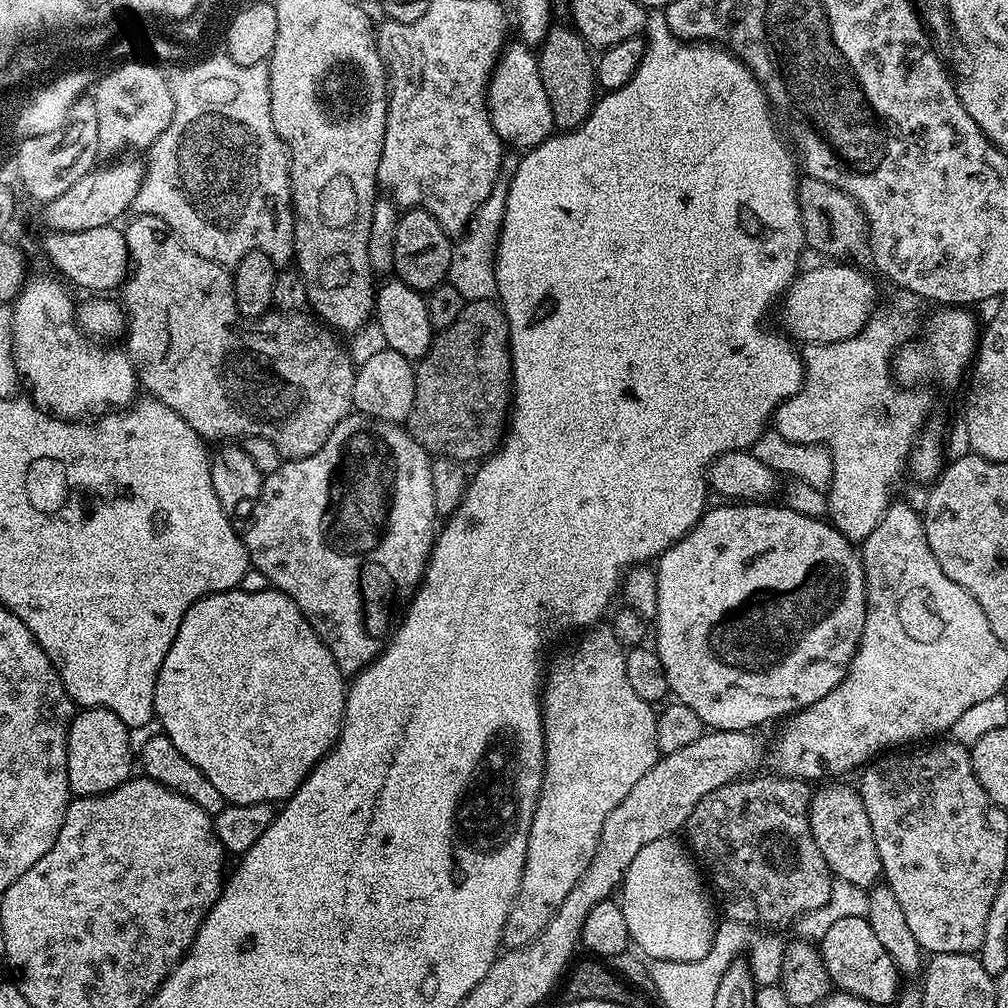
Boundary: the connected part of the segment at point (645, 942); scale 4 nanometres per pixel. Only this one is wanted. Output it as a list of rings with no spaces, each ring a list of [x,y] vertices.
[[[670,835],[658,838],[658,842],[649,842],[647,846],[642,846],[642,850],[638,850],[634,862],[630,862],[626,870],[622,891],[618,896],[620,909],[626,918],[628,939],[649,961],[694,962],[706,955],[706,950],[710,950],[716,937],[718,915],[716,916],[712,909],[705,877],[691,851],[681,841],[680,845],[676,839],[675,835]]]

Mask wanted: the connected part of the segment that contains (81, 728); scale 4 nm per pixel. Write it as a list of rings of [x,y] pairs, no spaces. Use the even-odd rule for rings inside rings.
[[[85,708],[77,711],[68,726],[68,790],[73,797],[100,796],[103,792],[113,792],[119,784],[124,784],[134,772],[134,749],[130,730],[114,714],[105,708]]]

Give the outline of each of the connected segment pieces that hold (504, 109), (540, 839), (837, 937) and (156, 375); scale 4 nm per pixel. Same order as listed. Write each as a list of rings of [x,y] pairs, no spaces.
[[[523,42],[509,43],[500,54],[492,77],[488,80],[488,113],[494,130],[505,145],[519,150],[536,147],[553,135],[550,102],[542,87],[542,74],[537,53]]]
[[[593,626],[581,636],[584,637],[573,652],[547,665],[542,680],[540,712],[544,715],[544,770],[539,777],[540,794],[536,797],[536,809],[526,830],[528,845],[522,882],[504,927],[502,944],[508,950],[529,944],[548,925],[570,890],[574,890],[578,878],[582,878],[586,866],[590,866],[610,810],[614,810],[614,806],[634,790],[634,782],[638,782],[638,778],[642,778],[642,774],[646,774],[658,759],[658,712],[653,705],[638,698],[637,692],[631,688],[626,678],[626,648],[619,644],[608,626]]]
[[[865,917],[841,918],[826,930],[818,943],[820,956],[828,971],[829,981],[839,991],[848,992],[851,996],[862,998],[874,1006],[891,1005],[902,991],[902,973],[896,963],[886,954],[882,942],[870,930]]]
[[[133,215],[133,220],[129,222],[128,228],[123,229],[124,237],[128,243],[128,258],[130,261],[130,271],[122,285],[124,300],[122,307],[126,313],[126,351],[132,358],[132,363],[136,366],[136,374],[139,383],[145,393],[151,394],[156,399],[161,400],[174,414],[186,418],[186,422],[205,441],[219,441],[221,438],[243,438],[246,436],[261,436],[266,438],[266,442],[274,442],[281,457],[297,460],[303,456],[314,454],[330,438],[334,426],[342,422],[353,411],[352,395],[354,394],[354,378],[356,368],[352,360],[348,357],[346,349],[340,345],[341,337],[333,329],[325,326],[319,319],[305,314],[285,314],[279,310],[269,311],[263,316],[249,318],[238,310],[236,296],[232,293],[232,276],[229,269],[223,264],[215,264],[206,258],[202,258],[198,253],[189,248],[179,236],[172,233],[170,226],[162,222],[162,218],[157,216]]]

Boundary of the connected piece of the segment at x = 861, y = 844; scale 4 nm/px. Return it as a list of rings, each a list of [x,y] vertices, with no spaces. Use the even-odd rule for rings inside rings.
[[[828,784],[820,789],[817,787],[808,802],[808,821],[814,834],[814,842],[818,850],[822,850],[822,858],[826,858],[826,866],[837,881],[853,883],[854,886],[867,890],[881,879],[882,862],[874,846],[874,830],[870,830],[870,814],[866,814],[866,806],[853,785],[852,788],[848,784]]]

